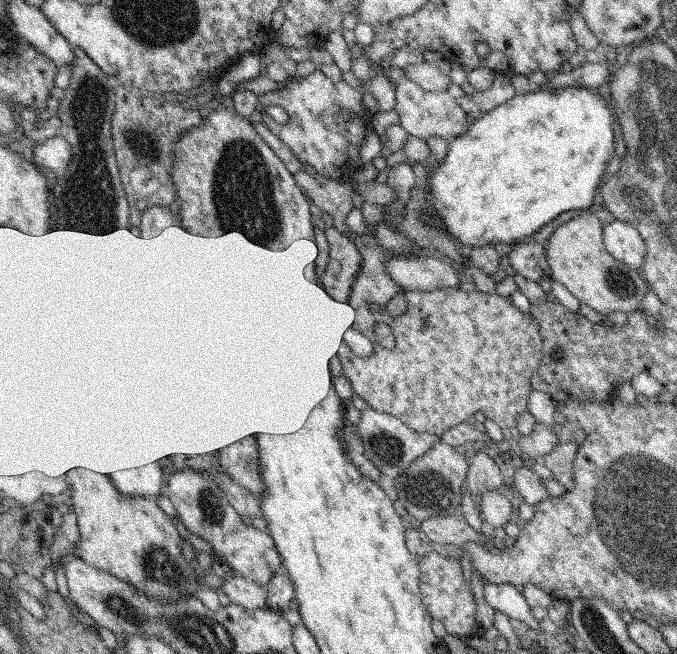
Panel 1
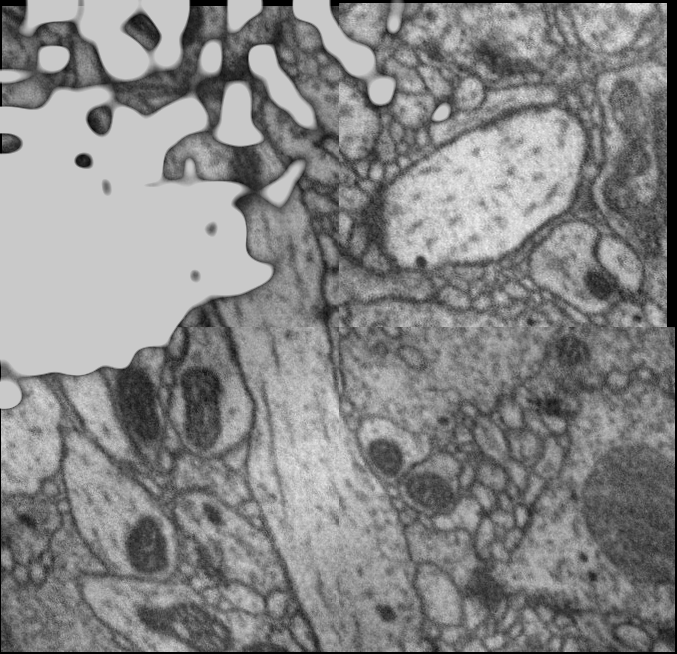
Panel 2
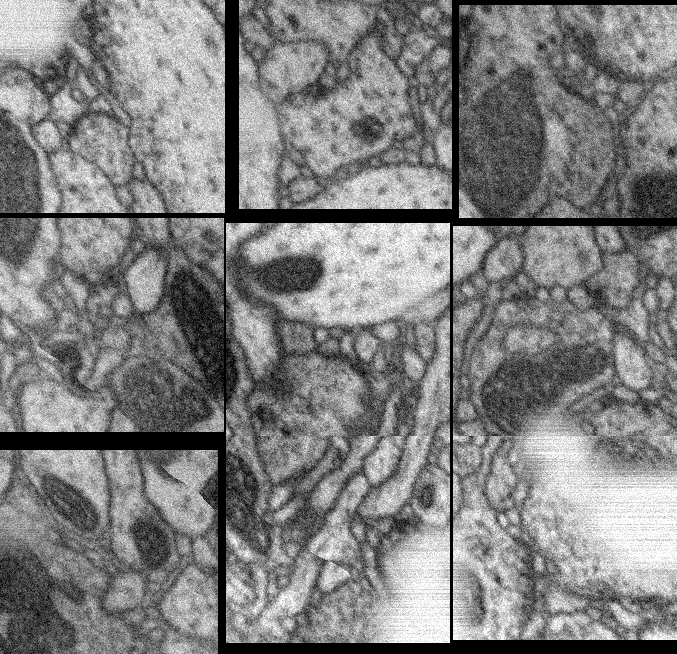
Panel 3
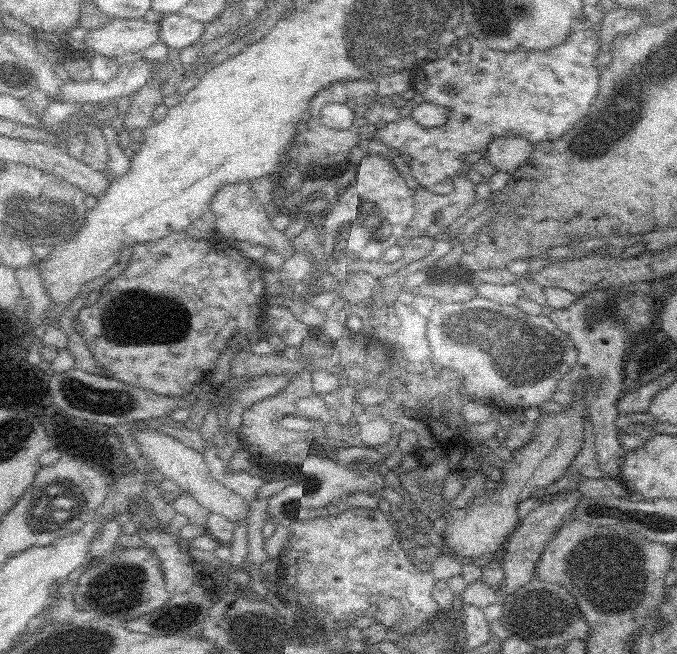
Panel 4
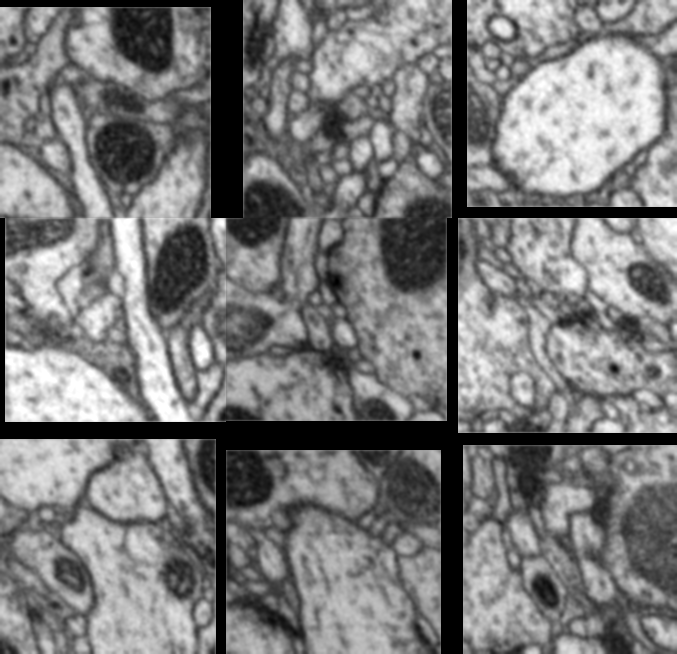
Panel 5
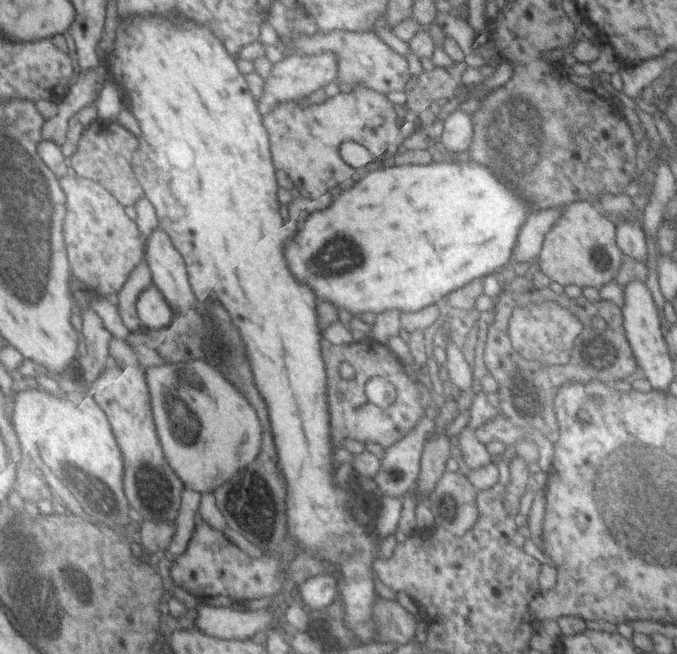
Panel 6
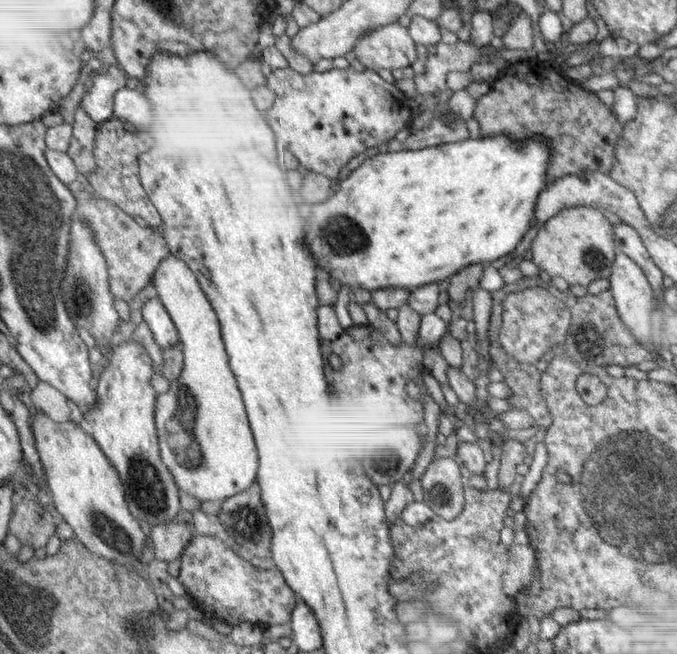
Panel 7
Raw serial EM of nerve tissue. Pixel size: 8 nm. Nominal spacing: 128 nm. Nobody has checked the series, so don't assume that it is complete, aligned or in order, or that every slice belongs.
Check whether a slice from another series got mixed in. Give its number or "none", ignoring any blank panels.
4

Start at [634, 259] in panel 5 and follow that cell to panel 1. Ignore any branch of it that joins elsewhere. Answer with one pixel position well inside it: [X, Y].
[575, 257]

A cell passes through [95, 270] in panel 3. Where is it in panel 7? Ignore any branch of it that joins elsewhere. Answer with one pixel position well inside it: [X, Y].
[134, 253]

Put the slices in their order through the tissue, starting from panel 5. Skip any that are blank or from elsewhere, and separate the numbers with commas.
5, 1, 2, 7, 6, 3

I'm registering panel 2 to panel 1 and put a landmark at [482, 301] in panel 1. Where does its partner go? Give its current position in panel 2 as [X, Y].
[472, 304]

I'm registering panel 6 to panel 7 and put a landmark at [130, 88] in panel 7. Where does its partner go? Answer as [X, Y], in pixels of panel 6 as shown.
[120, 81]

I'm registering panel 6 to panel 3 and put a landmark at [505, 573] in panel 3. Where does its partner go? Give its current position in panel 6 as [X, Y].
[520, 589]

